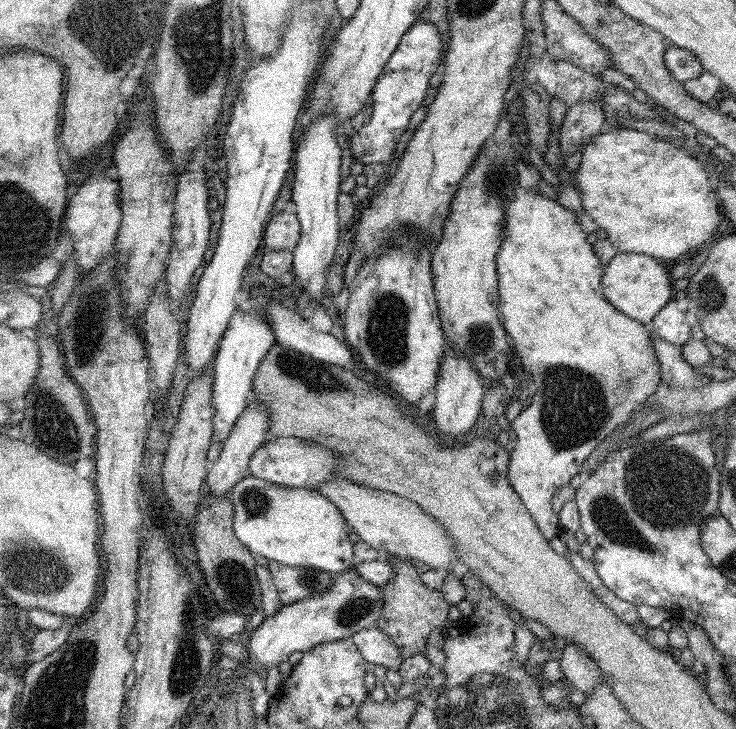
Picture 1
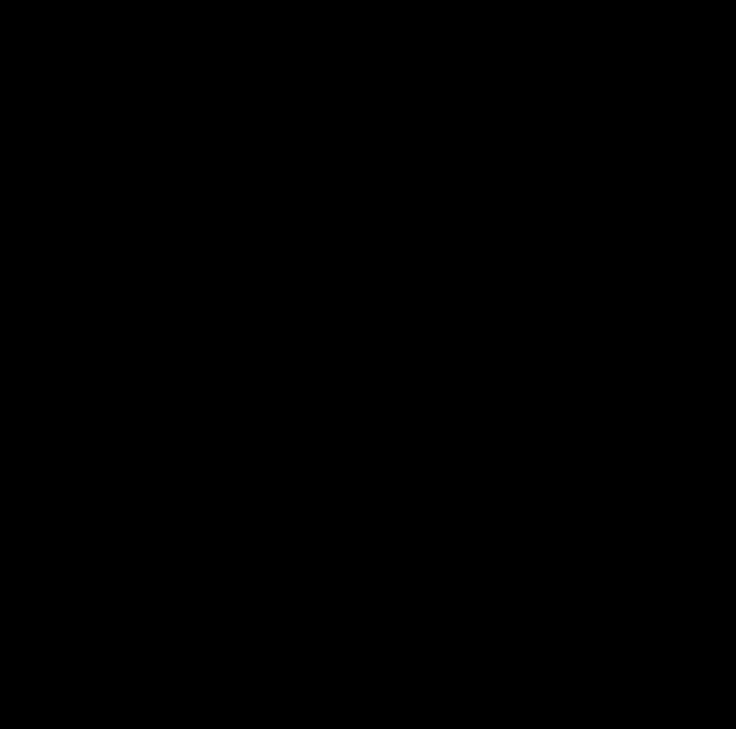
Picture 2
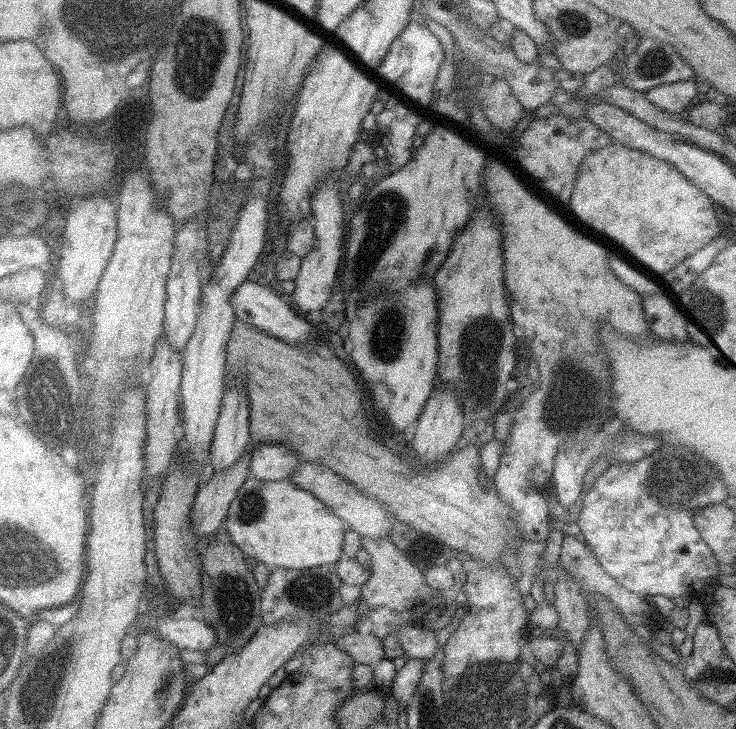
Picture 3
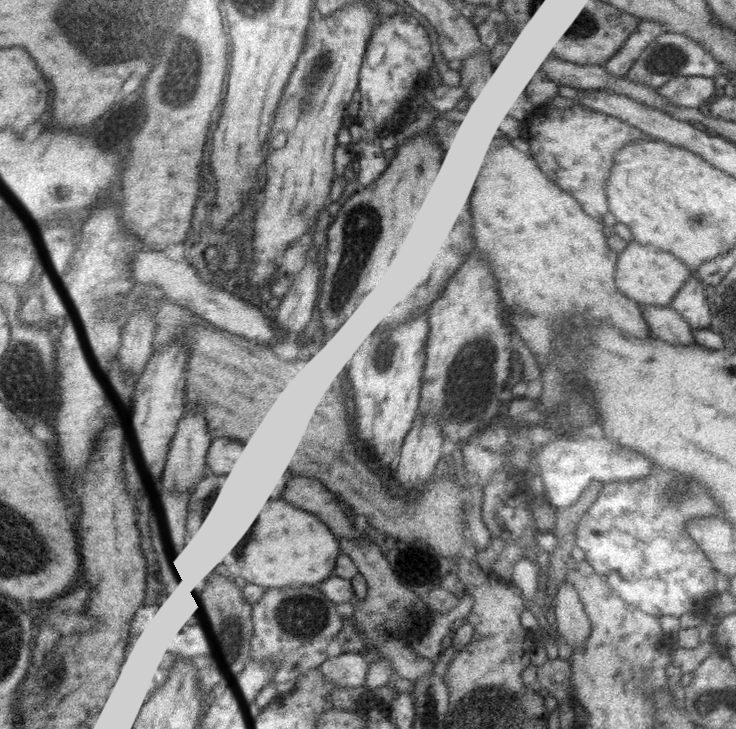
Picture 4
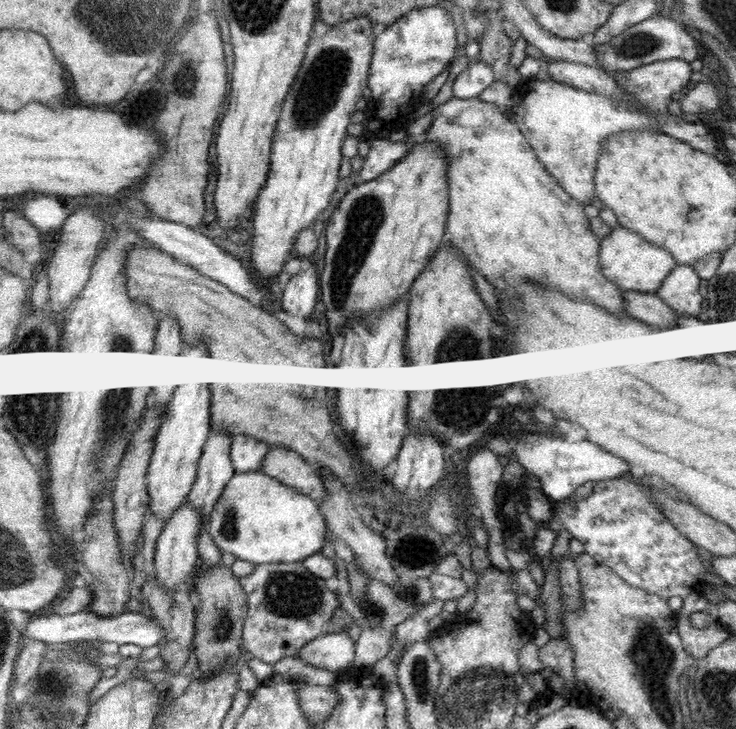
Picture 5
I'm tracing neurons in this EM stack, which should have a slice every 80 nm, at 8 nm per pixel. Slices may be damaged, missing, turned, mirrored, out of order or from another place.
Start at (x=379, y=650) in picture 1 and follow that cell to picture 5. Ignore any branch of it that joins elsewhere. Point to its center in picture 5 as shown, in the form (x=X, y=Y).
(x=335, y=652)

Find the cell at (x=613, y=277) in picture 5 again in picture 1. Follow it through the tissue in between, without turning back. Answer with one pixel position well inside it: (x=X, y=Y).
(x=638, y=286)

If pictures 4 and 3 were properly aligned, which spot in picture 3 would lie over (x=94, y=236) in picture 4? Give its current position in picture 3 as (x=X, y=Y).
(x=129, y=221)

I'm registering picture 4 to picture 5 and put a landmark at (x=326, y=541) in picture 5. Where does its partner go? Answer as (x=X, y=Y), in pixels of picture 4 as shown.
(x=332, y=562)

